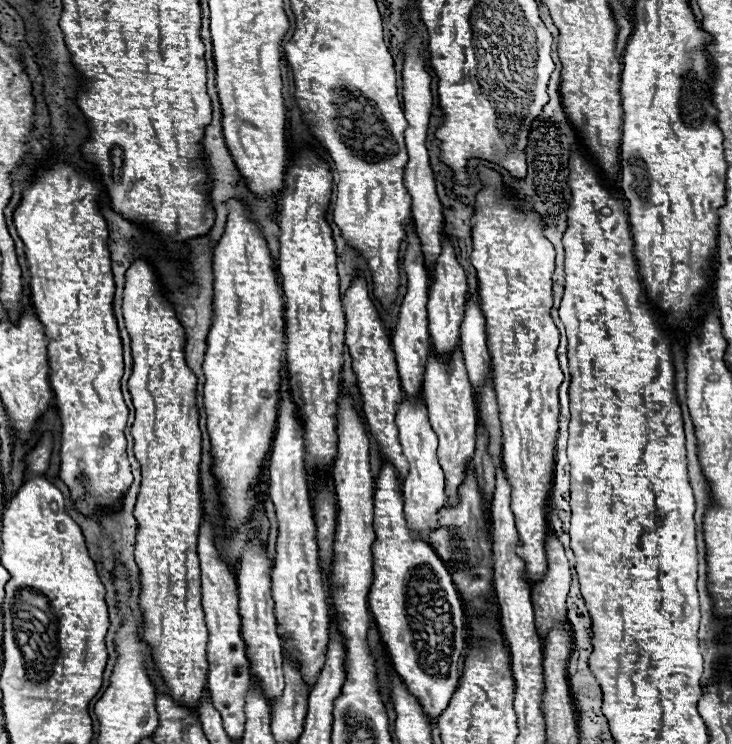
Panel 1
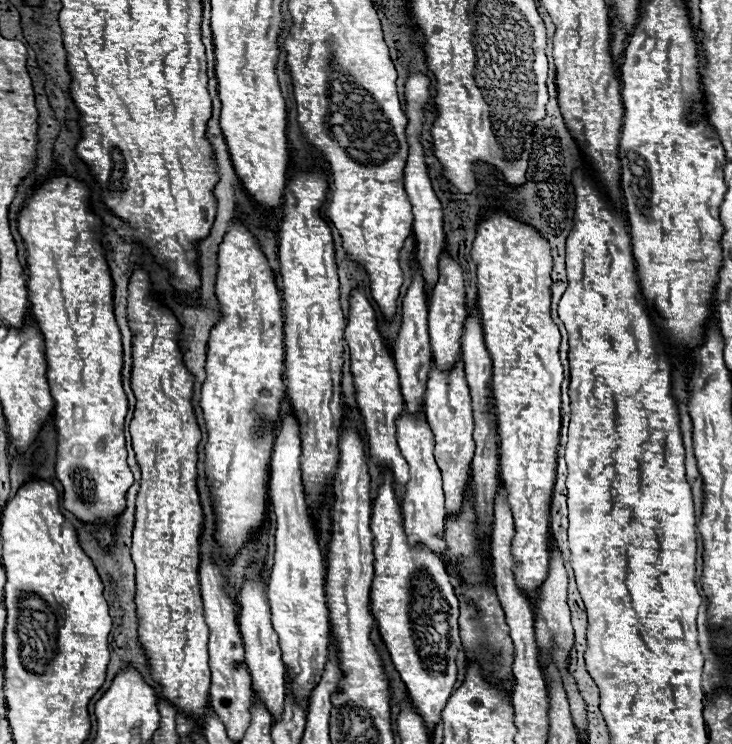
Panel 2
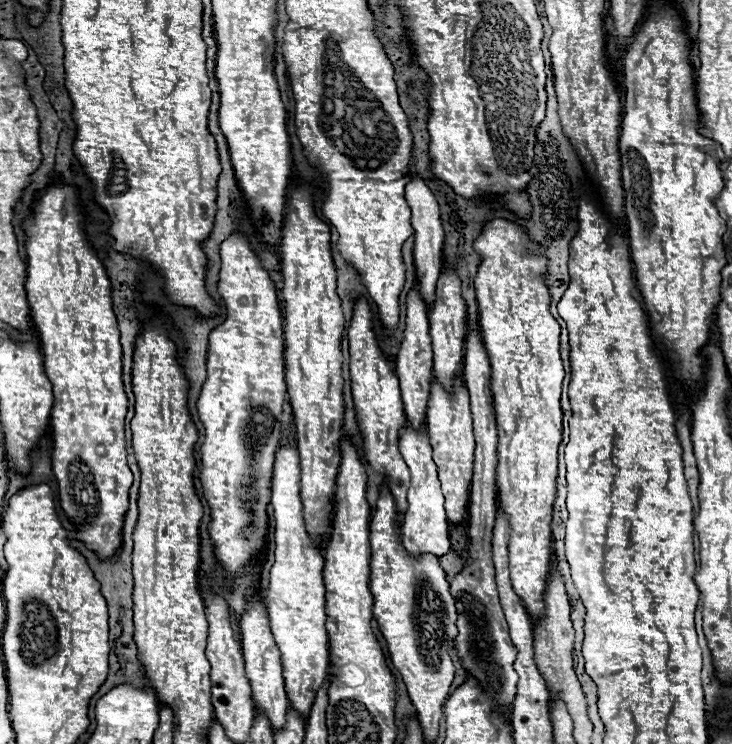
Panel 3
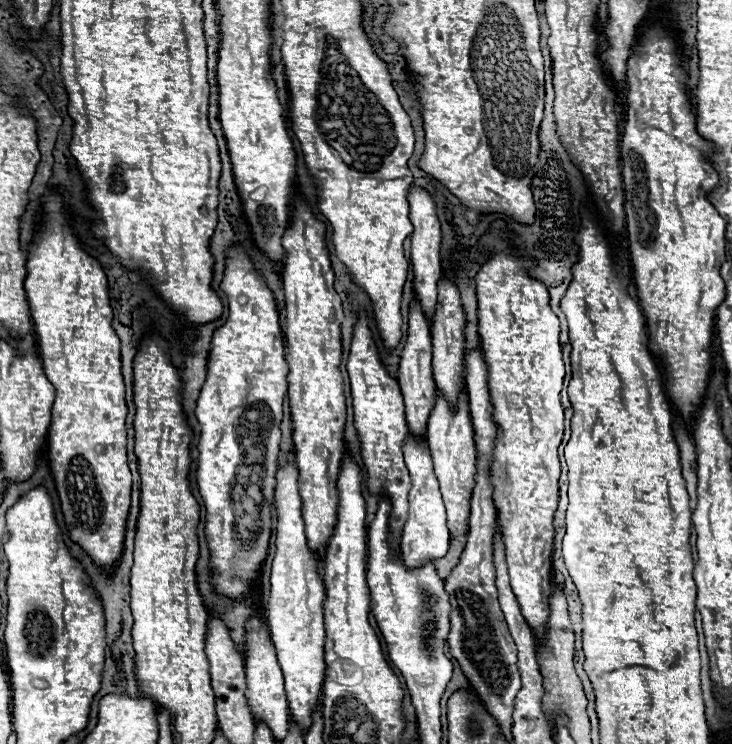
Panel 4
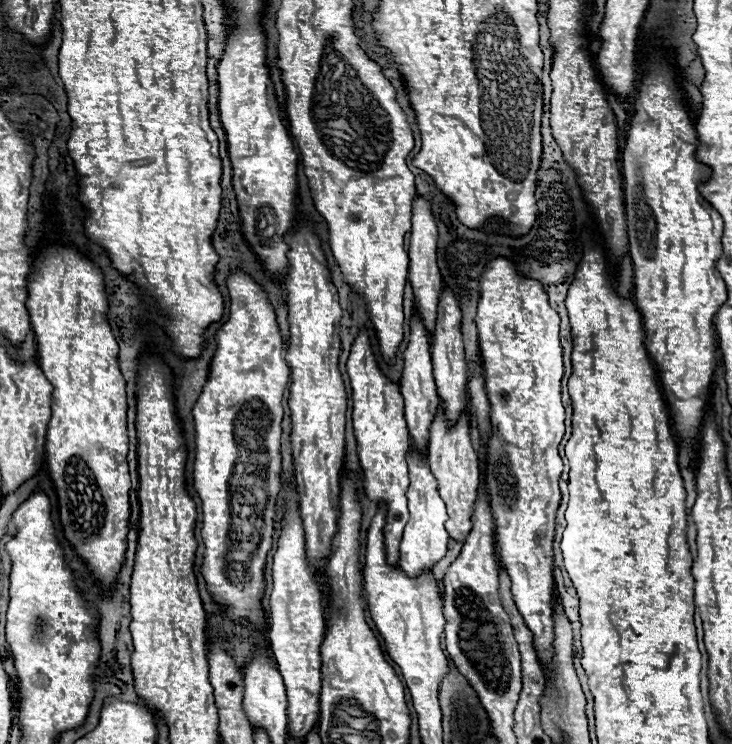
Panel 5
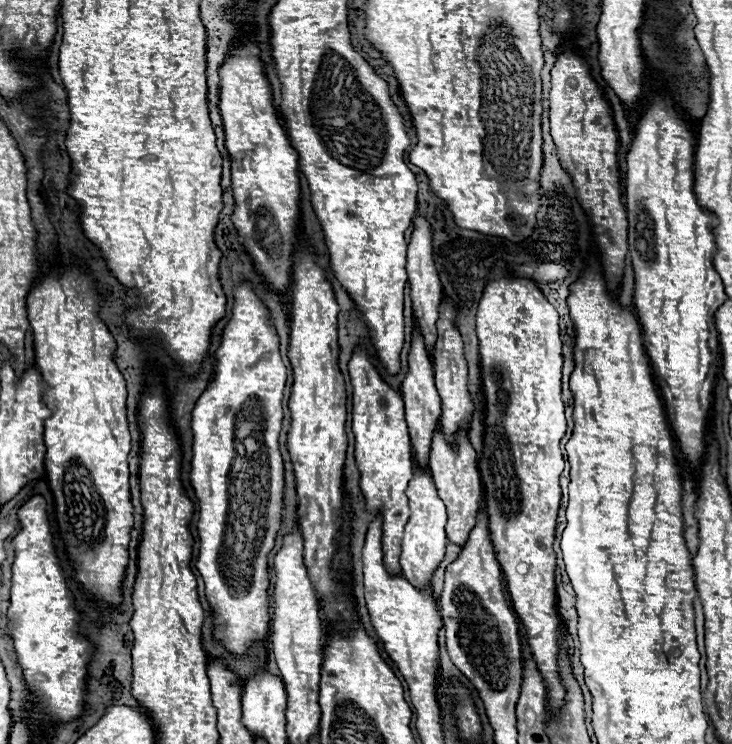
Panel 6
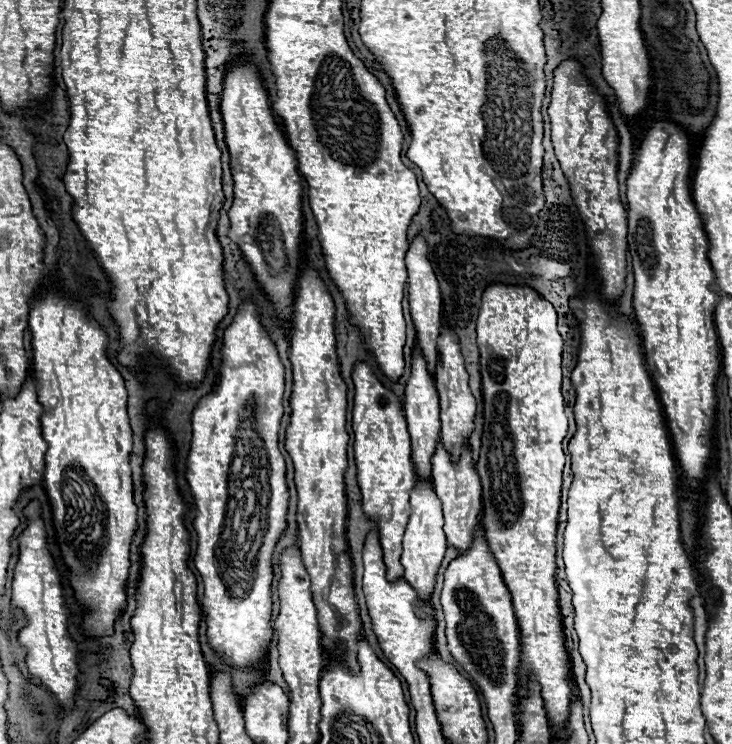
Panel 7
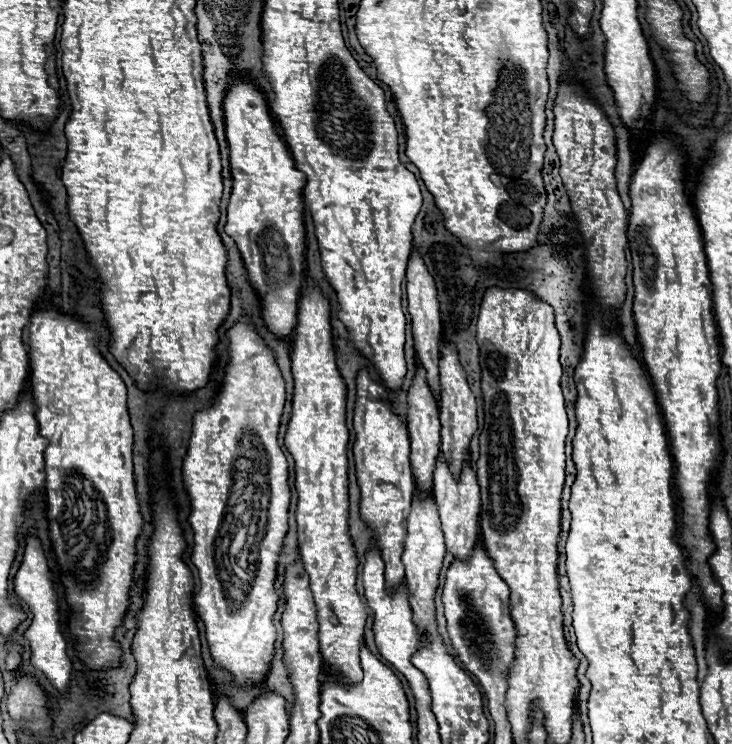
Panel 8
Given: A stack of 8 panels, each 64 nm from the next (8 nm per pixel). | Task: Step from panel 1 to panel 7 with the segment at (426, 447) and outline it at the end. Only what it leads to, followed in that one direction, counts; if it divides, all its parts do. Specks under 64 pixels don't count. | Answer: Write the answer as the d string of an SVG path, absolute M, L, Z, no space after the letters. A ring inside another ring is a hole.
M418 480L416 486L410 492L410 504L412 504L412 514L410 514L410 522L406 526L406 534L404 534L404 552L402 552L402 566L404 566L404 580L416 590L418 600L422 600L424 604L430 604L430 596L434 592L434 584L436 584L436 574L438 568L442 564L444 552L446 552L446 538L442 532L444 526L444 518L442 518L442 504L438 502L438 496L434 494L434 488L430 482L422 482Z

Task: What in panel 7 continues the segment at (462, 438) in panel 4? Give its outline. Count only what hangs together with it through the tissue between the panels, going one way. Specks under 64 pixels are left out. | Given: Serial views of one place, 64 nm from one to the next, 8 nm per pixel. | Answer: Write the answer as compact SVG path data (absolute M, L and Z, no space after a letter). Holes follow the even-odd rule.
M438 442L436 454L432 458L432 484L434 484L436 496L442 502L444 532L446 532L448 546L456 548L458 554L466 554L466 550L472 544L474 528L478 526L478 516L482 512L482 502L480 502L482 486L480 486L480 478L478 478L474 466L472 466L472 452L470 452L470 448L466 446L462 450L462 458L458 462L450 462L450 456L446 456L444 446Z

